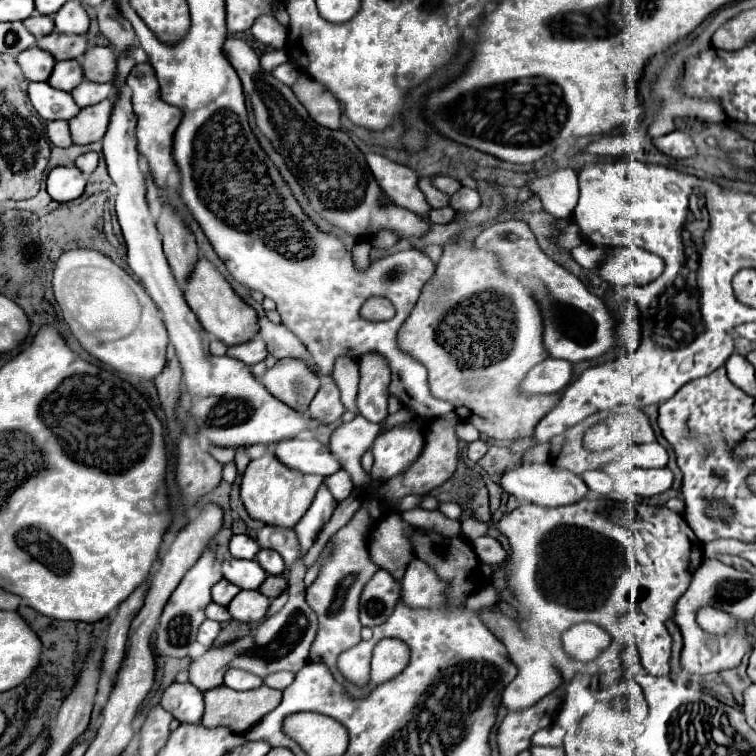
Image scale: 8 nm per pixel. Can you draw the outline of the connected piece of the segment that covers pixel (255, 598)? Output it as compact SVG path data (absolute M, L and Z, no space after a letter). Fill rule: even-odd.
M241 590L235 598L233 604L229 604L229 612L235 620L241 622L259 622L265 618L267 608L269 608L269 598L263 596L259 590Z

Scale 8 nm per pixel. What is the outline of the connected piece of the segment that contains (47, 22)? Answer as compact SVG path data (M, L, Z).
M33 12L25 22L25 28L29 28L29 32L35 36L35 38L41 38L49 32L53 32L55 24L53 24L53 18L51 16L43 16L39 12Z

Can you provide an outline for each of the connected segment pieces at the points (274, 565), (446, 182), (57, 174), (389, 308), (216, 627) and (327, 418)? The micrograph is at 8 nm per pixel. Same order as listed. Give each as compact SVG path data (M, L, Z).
M259 550L257 562L261 564L261 568L263 568L267 574L283 574L283 570L285 570L283 558L281 558L275 550Z
M437 175L433 178L433 185L440 191L452 196L459 188L461 184L456 179L446 176L446 175Z
M57 166L49 172L47 192L55 202L77 200L85 190L87 178L77 166Z
M369 298L361 308L361 316L369 321L384 321L393 318L395 309L386 298Z
M205 620L199 628L199 634L197 634L197 642L203 644L205 648L209 648L213 644L213 640L219 636L221 632L221 624L219 622L213 622L213 620Z
M325 382L319 392L315 394L307 416L311 420L315 420L317 424L331 424L337 422L341 418L341 414L345 412L341 400L339 400L339 388L335 382Z

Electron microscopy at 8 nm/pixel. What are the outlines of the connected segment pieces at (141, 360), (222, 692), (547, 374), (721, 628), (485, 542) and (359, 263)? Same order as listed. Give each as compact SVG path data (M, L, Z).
M83 248L63 252L55 264L53 292L63 312L63 318L71 328L71 334L105 368L113 370L115 374L137 376L143 380L153 380L161 372L165 364L165 348L169 344L169 336L159 316L159 310L153 304L151 296L145 292L145 288L133 276L129 276L121 266L117 266L111 258L107 258L97 250L83 250Z
M219 686L215 690L209 690L203 694L205 696L205 714L201 724L205 728L229 728L231 732L243 734L249 730L249 726L255 726L265 714L269 714L273 708L277 708L277 704L281 702L281 690L269 688L269 686L259 686L255 690L247 690L247 692L237 692L233 688L227 686Z
M547 358L535 364L525 380L521 382L521 392L525 394L553 394L561 392L573 378L573 364L567 360Z
M703 608L699 610L699 618L697 618L701 628L705 628L707 632L717 632L717 634L729 632L733 628L731 620L733 618L727 612L721 612L717 608Z
M481 536L472 542L472 548L482 564L501 564L505 560L505 550L499 540L491 536Z
M356 243L352 249L352 256L355 265L359 270L365 270L371 263L370 260L371 245L368 243Z

